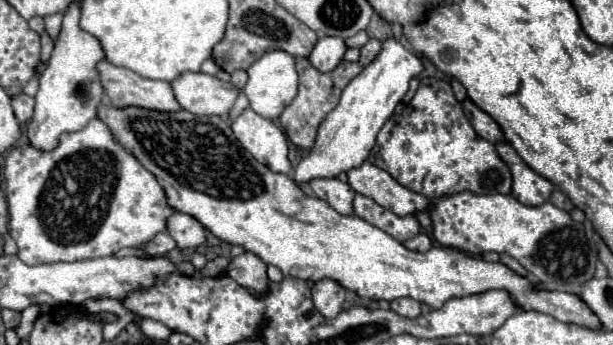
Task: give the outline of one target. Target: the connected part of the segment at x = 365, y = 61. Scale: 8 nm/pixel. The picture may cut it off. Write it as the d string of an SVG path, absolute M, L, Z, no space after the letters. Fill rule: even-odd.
M369 39L369 41L361 47L361 57L359 57L359 63L361 63L363 67L367 67L367 65L369 65L369 63L377 57L379 49L381 49L381 41L377 41L377 39Z

